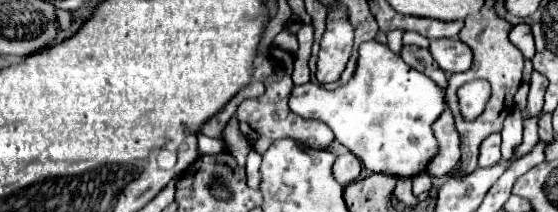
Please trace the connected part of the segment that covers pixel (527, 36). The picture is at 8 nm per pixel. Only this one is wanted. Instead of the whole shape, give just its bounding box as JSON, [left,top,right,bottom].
[510,23,534,59]

